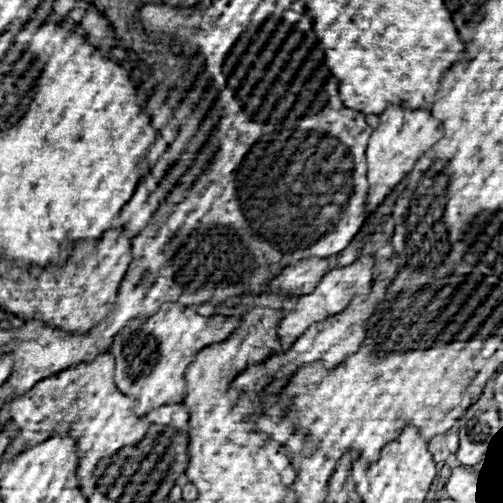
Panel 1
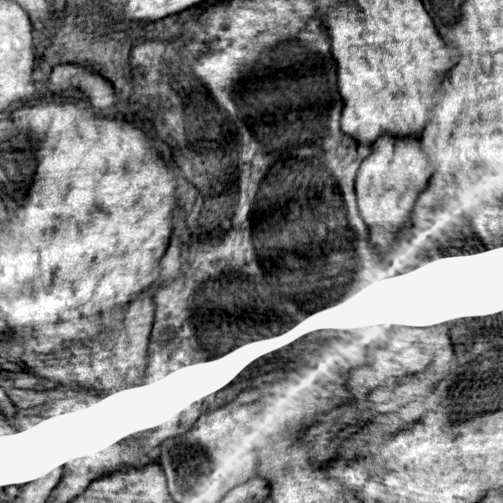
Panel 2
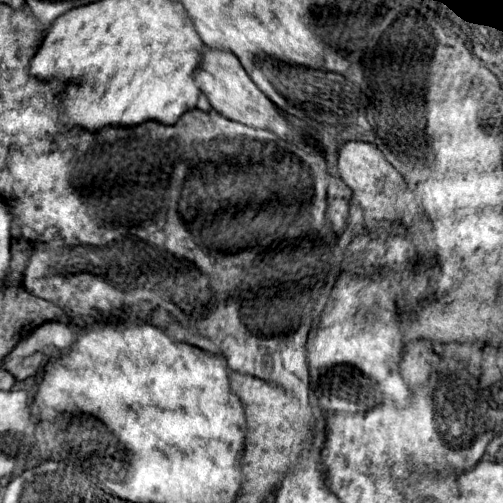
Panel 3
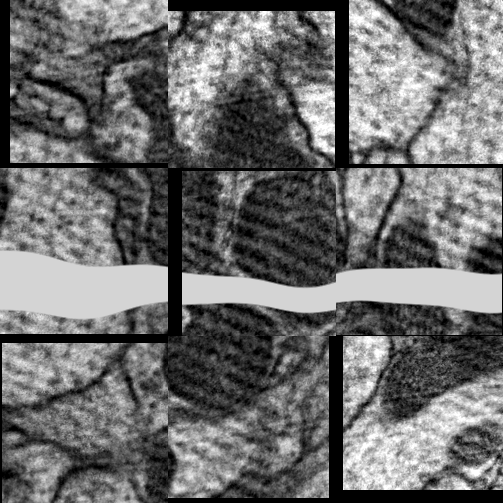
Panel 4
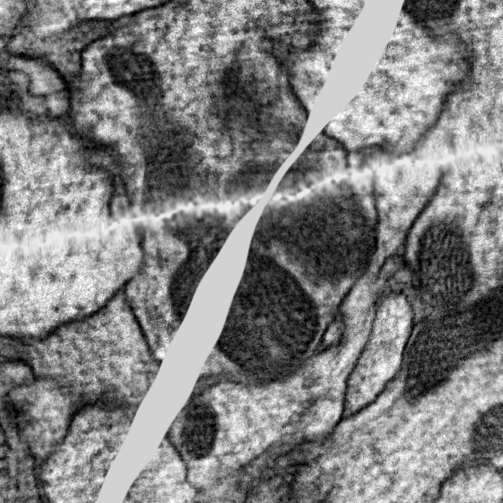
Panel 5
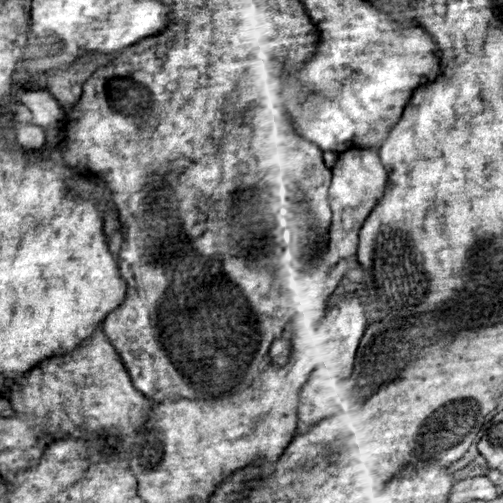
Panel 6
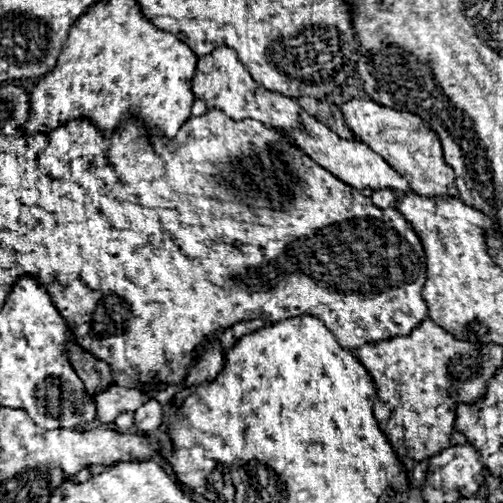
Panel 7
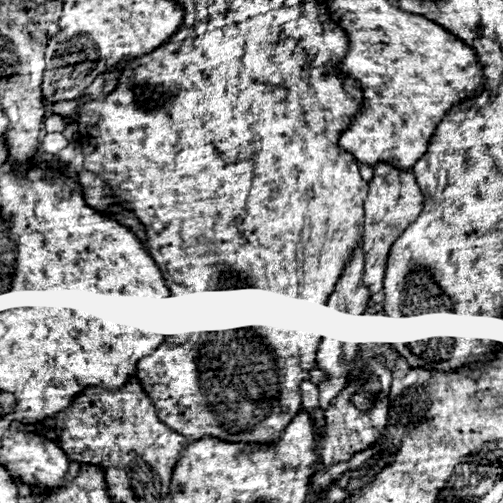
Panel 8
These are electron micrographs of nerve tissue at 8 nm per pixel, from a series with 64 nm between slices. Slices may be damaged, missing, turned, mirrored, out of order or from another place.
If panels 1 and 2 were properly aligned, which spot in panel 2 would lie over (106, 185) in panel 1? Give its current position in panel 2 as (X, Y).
(135, 248)

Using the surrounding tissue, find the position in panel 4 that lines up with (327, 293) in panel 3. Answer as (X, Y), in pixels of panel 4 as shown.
(223, 405)

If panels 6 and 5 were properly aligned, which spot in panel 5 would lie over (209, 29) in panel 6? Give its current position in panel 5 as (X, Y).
(210, 1)

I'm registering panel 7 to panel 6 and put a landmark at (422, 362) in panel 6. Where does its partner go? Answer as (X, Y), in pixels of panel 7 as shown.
(412, 35)

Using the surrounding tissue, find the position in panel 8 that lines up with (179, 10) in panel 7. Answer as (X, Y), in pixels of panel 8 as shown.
(455, 140)

